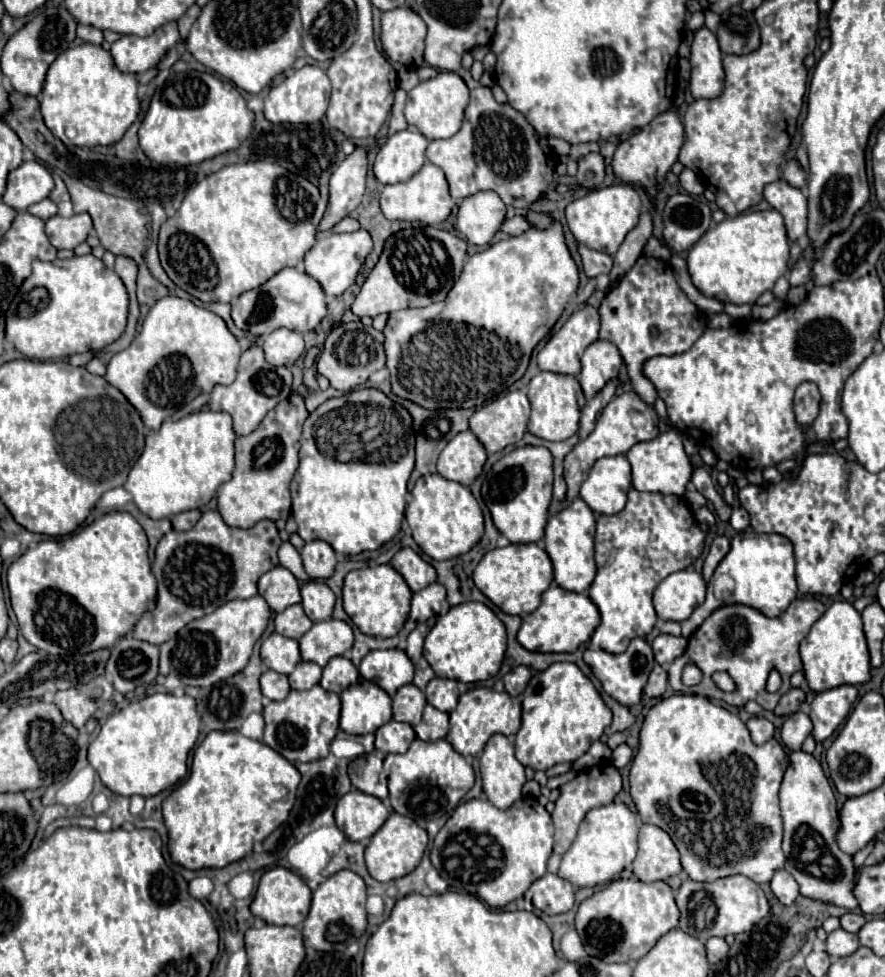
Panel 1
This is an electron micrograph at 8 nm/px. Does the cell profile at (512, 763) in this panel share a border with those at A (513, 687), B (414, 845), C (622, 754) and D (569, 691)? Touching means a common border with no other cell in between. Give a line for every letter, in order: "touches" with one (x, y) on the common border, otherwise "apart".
A: apart
B: apart
C: apart
D: touches (515, 755)

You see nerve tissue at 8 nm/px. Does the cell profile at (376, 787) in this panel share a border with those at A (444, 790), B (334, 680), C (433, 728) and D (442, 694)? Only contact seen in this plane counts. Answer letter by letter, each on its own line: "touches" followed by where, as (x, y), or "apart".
A: touches (387, 787)
B: apart
C: apart
D: apart

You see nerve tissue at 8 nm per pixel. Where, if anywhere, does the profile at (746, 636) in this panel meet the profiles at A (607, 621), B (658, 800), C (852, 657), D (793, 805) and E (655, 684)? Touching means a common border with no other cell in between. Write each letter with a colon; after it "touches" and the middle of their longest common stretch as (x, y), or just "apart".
A: apart
B: touches (705, 697)
C: touches (805, 637)
D: apart
E: touches (667, 677)

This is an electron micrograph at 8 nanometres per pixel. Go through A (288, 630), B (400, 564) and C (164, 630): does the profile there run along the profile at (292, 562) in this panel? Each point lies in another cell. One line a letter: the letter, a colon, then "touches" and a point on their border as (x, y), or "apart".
A: apart
B: apart
C: touches (277, 553)

